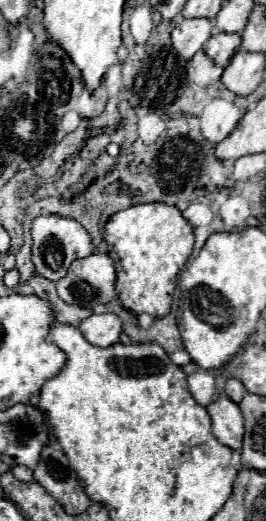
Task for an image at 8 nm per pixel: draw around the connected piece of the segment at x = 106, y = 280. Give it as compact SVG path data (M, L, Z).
M94 252L88 258L74 260L68 274L56 282L58 296L66 304L78 304L94 310L116 296L116 268L108 254Z

